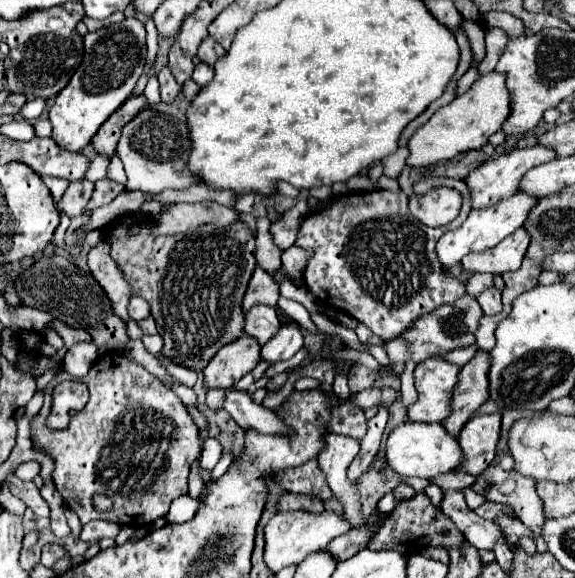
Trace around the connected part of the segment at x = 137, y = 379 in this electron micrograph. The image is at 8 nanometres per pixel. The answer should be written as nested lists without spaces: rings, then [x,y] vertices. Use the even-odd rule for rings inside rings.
[[[109,352],[81,378],[91,394],[85,408],[71,416],[65,430],[51,432],[45,428],[51,410],[51,392],[63,380],[67,380],[65,370],[43,390],[43,406],[31,422],[31,442],[33,450],[55,460],[51,478],[65,504],[77,512],[81,524],[107,520],[143,528],[167,516],[171,502],[189,492],[189,466],[201,452],[199,430],[177,394],[129,356]],[[95,492],[103,492],[113,500],[111,512],[101,514],[93,508],[91,496]]]

